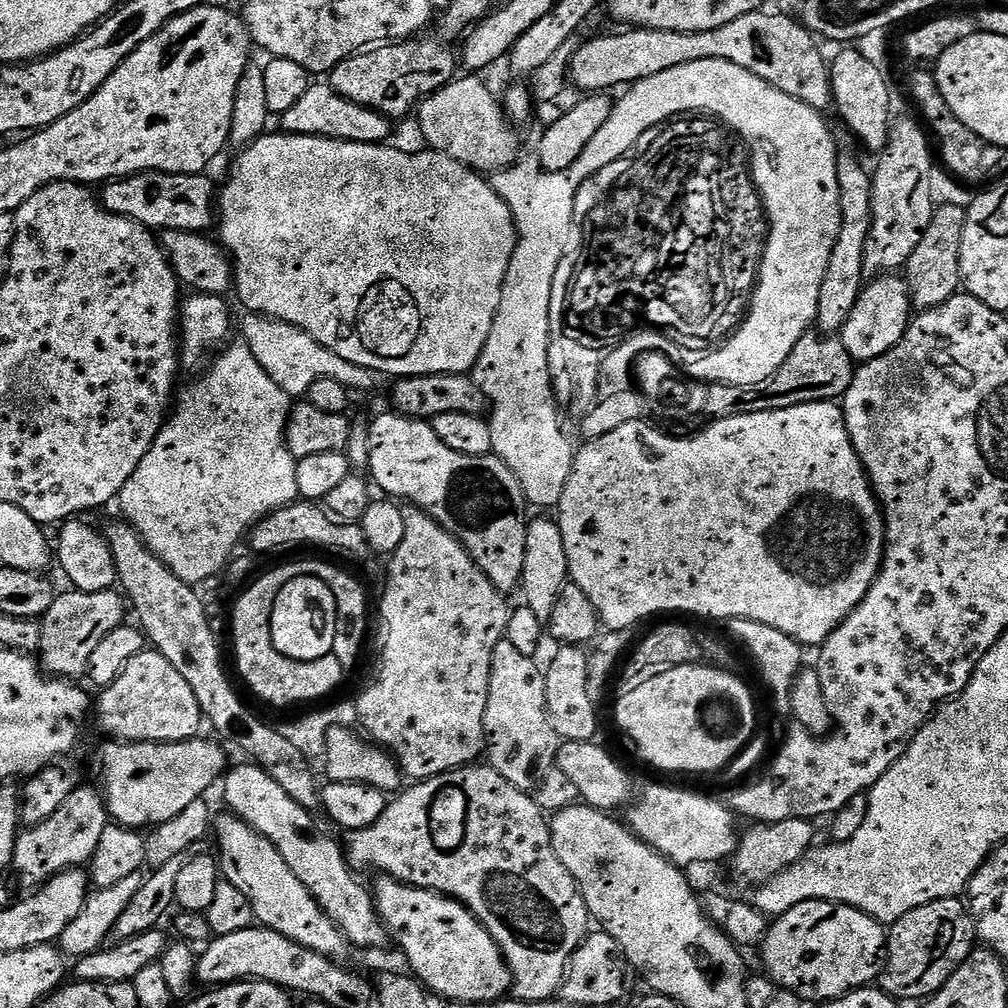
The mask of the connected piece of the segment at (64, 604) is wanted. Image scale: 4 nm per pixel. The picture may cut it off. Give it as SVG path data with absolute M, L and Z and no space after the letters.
M116 590L106 592L67 591L62 593L61 596L59 593L53 599L50 610L46 610L46 614L39 621L41 640L38 649L38 663L47 675L57 678L80 678L76 676L83 677L87 673L90 654L94 654L94 646L98 646L98 642L102 642L102 638L106 638L106 634L110 634L110 630L121 627L125 623L124 604L126 608L126 600Z

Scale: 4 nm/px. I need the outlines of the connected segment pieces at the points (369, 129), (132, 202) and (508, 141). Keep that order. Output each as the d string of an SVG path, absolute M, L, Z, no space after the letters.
M328 82L309 83L306 94L302 94L297 104L290 106L290 110L286 110L279 120L284 127L281 129L290 136L325 136L331 140L359 144L383 144L389 139L387 136L391 134L393 128L388 117L342 98Z
M137 172L135 176L122 176L118 180L113 180L111 182L105 183L103 185L102 191L104 193L99 193L98 200L102 205L105 212L110 216L119 216L121 220L132 220L135 224L140 224L146 229L163 230L164 232L198 232L201 234L207 233L208 227L213 227L214 224L214 213L218 208L218 188L217 185L212 185L212 180L208 177L208 174L201 174L195 172L194 174L174 174L173 172Z
M464 75L468 76L453 79L451 84L420 101L420 132L428 143L425 145L481 174L511 168L518 160L516 136L501 101L476 77L479 75Z

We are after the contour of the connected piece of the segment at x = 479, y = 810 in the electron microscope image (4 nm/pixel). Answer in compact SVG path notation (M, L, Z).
M480 766L455 768L453 772L443 772L408 786L412 788L405 787L393 804L385 803L384 812L372 825L347 833L348 863L356 870L369 864L377 868L377 873L392 876L406 885L430 888L459 900L500 947L512 969L515 995L529 1002L551 1000L564 982L569 958L590 931L588 908L572 875L554 854L552 830L544 809L497 769L476 767Z

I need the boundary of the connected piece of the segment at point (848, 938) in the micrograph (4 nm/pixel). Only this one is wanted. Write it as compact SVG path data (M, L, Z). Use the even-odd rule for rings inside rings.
M807 900L769 923L763 948L763 971L775 984L790 990L801 1001L827 1002L877 979L886 952L886 928L857 908L833 904L830 900Z

